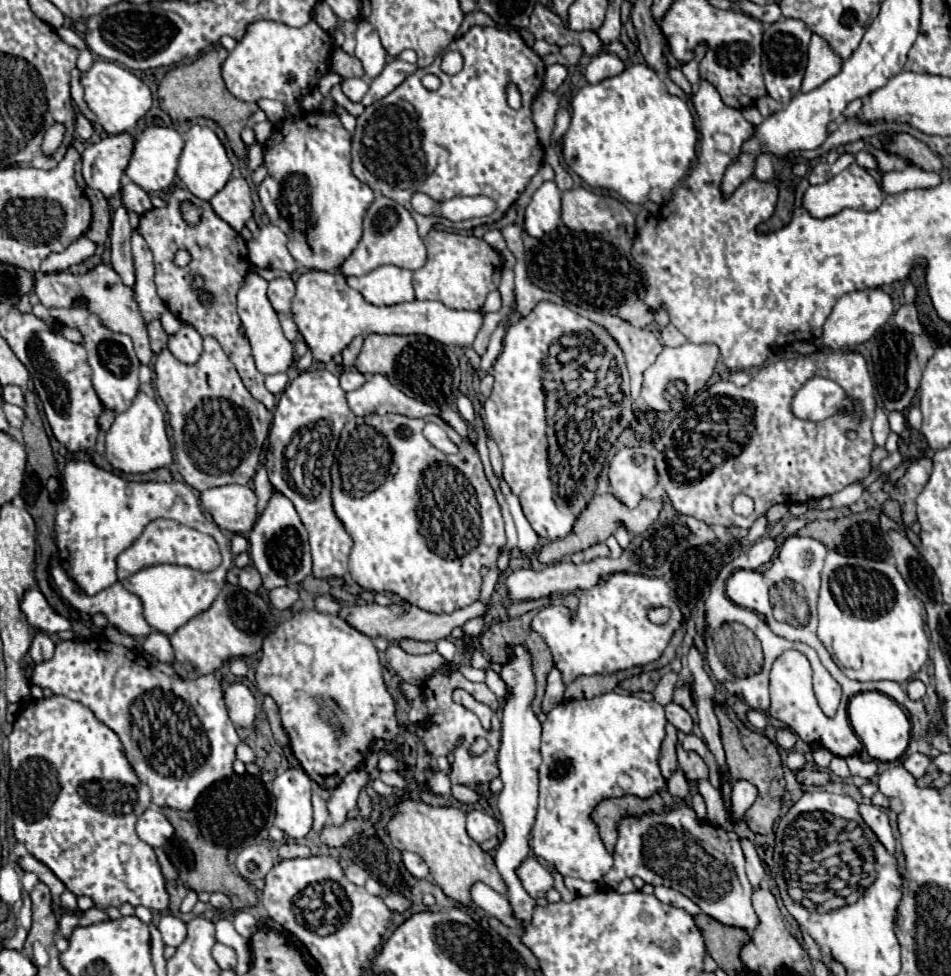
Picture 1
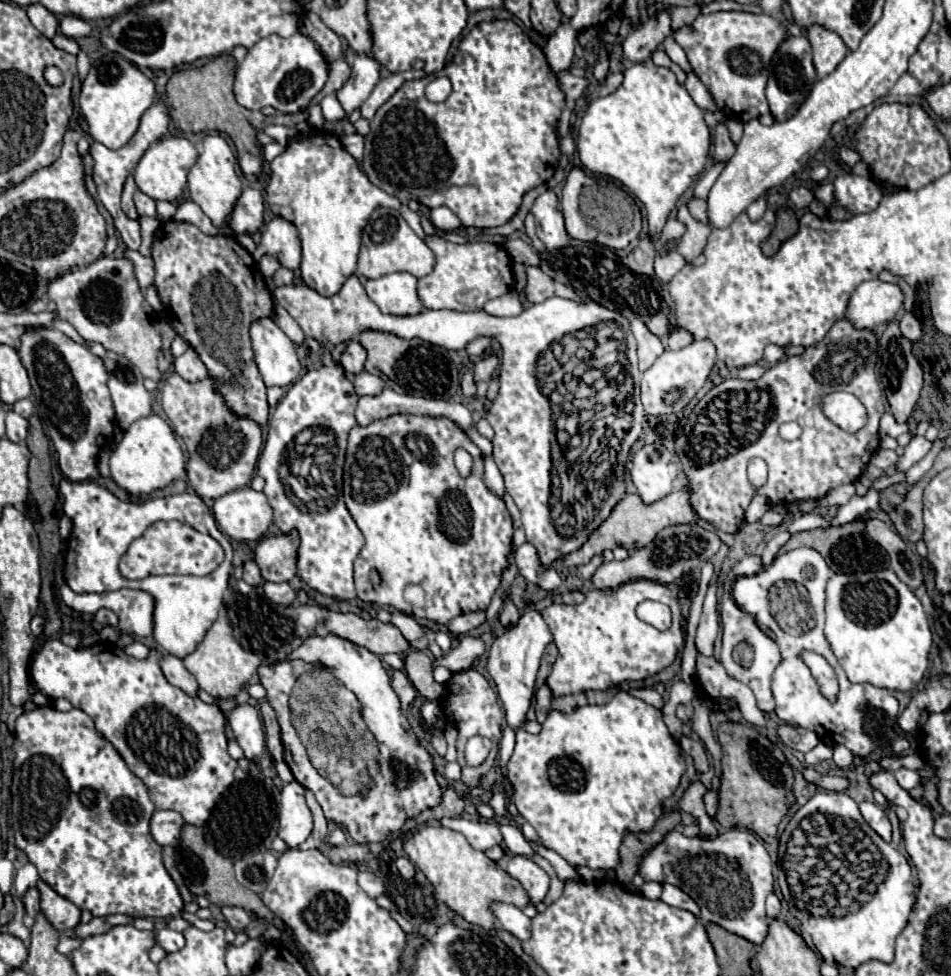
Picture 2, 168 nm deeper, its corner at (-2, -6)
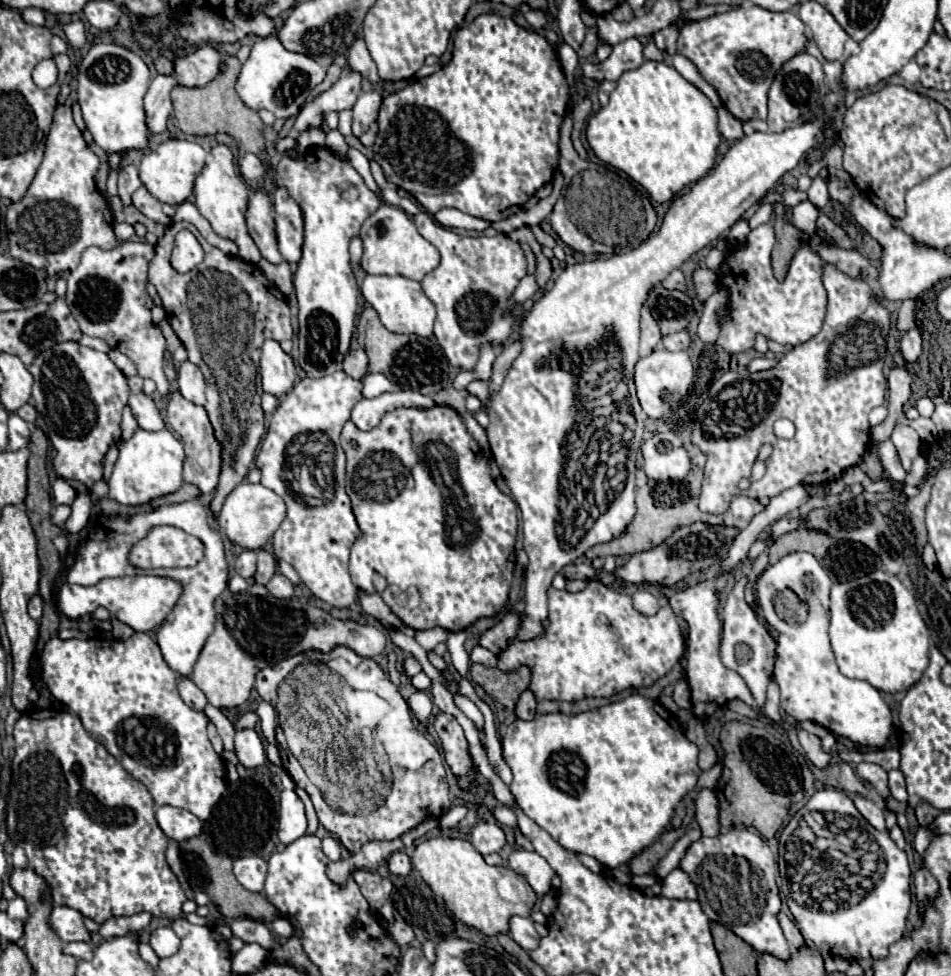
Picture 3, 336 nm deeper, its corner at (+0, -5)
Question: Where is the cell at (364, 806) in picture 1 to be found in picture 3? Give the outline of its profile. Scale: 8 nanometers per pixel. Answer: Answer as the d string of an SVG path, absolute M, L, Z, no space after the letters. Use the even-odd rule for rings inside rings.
M337 646L329 654L307 652L273 668L259 670L255 688L265 702L273 706L277 704L275 708L281 727L276 727L275 732L283 768L295 784L309 794L319 822L349 852L359 852L369 840L395 840L423 820L439 818L449 810L449 784L445 780L441 756L437 748L417 732L407 702L375 660L361 658L345 646ZM305 658L307 663L317 660L323 664L301 664ZM379 771L391 771L393 790L379 788ZM323 798L337 812L331 810ZM379 804L383 806L379 808ZM343 812L371 814L347 816Z

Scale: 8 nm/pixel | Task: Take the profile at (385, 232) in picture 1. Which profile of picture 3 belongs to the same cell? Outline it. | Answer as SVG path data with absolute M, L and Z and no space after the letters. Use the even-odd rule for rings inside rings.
M383 202L361 226L363 256L361 268L365 274L387 274L387 276L405 276L411 280L421 280L429 274L441 260L437 248L427 242L415 228L411 216L405 210Z

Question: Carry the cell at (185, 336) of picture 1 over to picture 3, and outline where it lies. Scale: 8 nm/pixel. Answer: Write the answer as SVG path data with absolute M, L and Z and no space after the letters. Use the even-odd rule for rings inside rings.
M187 360L179 366L177 388L179 388L179 392L185 400L199 404L199 406L205 404L205 380L203 380L203 374L199 372L199 368L193 362Z

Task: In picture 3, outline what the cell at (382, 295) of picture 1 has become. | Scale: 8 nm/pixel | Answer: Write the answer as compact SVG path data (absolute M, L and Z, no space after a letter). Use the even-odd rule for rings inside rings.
M365 276L361 284L361 294L377 310L387 330L397 334L417 334L417 336L433 338L435 304L431 304L431 300L425 296L419 282L403 276Z

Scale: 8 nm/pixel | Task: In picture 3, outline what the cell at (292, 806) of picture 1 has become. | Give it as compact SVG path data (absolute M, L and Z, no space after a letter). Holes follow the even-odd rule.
M283 790L280 795L277 836L283 844L291 844L307 830L305 808L293 790Z

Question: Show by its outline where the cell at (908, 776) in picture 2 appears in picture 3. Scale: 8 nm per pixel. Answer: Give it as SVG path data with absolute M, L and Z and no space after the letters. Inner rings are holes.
M891 770L889 772L889 792L895 800L907 802L907 790L905 790L905 778L901 770Z

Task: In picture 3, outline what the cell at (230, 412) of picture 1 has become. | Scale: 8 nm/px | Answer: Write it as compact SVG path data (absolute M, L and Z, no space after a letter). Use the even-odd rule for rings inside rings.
M173 390L167 402L167 426L181 438L185 448L183 480L195 484L203 494L213 494L219 480L219 472L221 472L221 446L213 436L213 428L205 408L185 400L177 390Z

